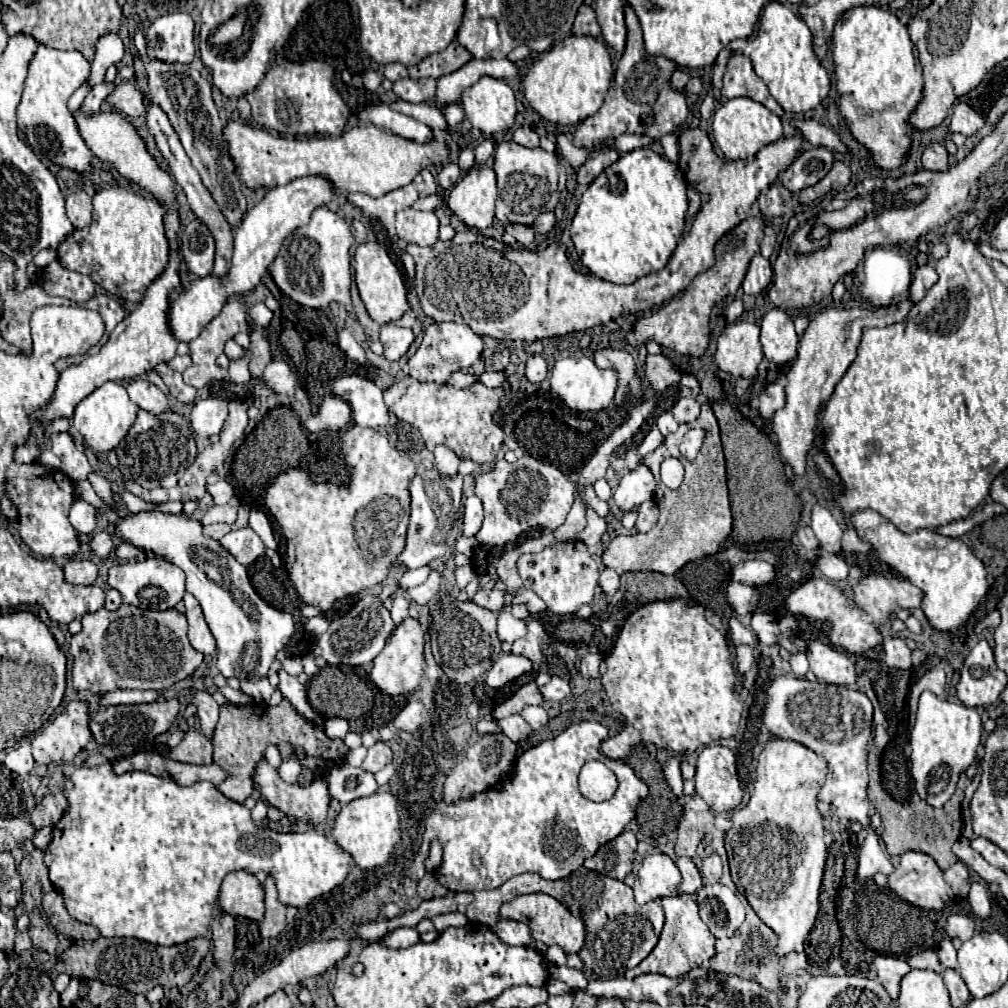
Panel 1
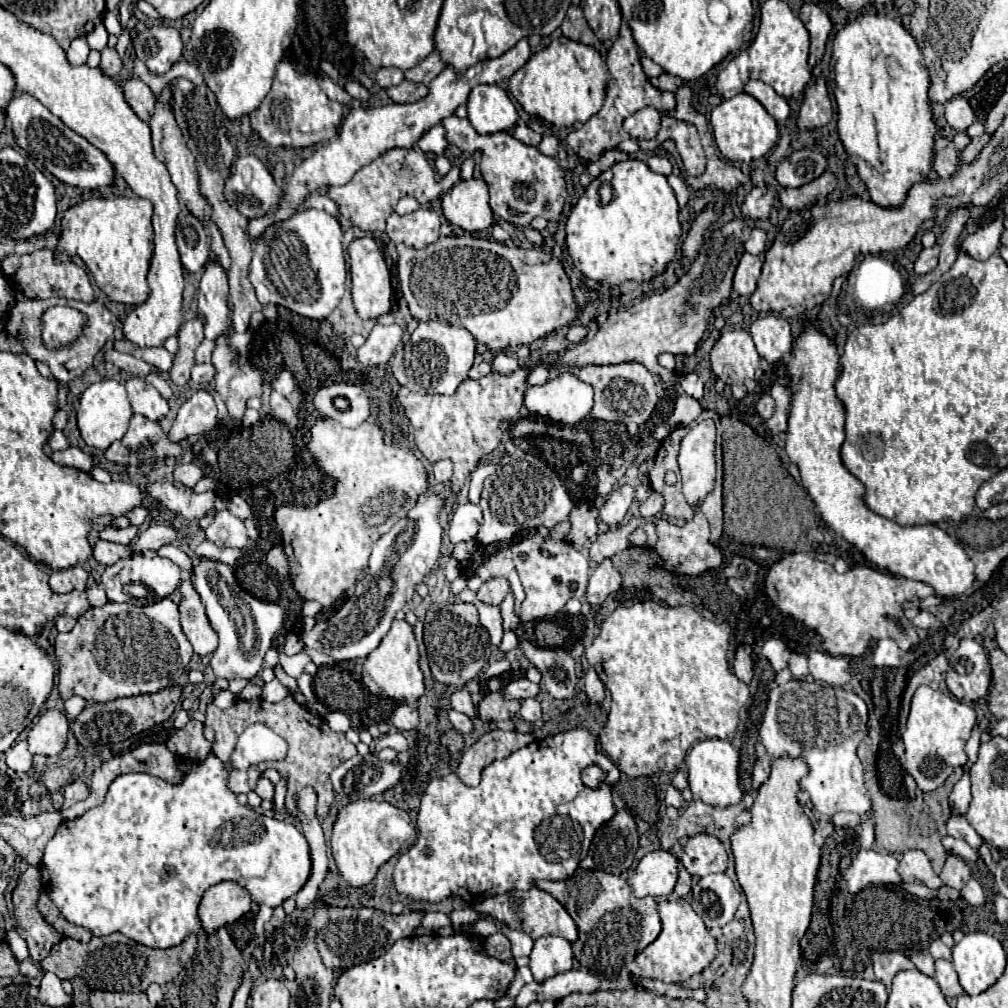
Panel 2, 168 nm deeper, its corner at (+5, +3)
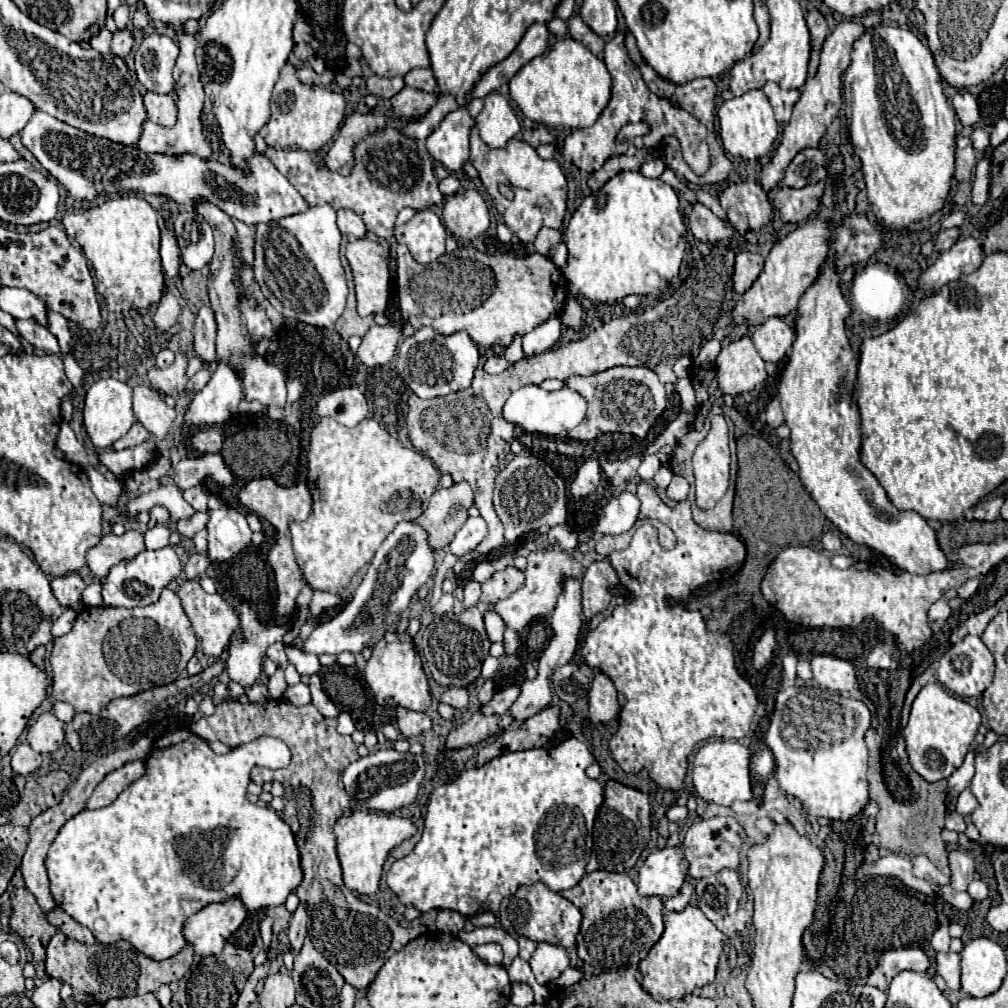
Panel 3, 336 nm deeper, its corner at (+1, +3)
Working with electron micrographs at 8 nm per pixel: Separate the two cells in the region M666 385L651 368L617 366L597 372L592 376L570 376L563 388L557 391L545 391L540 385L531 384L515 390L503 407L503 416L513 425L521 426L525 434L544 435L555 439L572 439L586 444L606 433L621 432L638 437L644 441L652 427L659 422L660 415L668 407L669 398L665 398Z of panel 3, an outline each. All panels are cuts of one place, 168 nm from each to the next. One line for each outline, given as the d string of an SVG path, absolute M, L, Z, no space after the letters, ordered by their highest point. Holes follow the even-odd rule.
M617 366L597 372L592 376L570 376L565 385L583 395L588 403L587 413L577 427L573 428L567 439L586 444L606 433L621 432L638 437L644 441L652 427L659 422L660 415L668 407L669 398L665 398L666 385L651 368Z
M531 384L515 390L503 407L503 416L513 425L521 426L525 434L567 439L569 432L585 419L588 403L583 395L565 384L557 391L545 391Z

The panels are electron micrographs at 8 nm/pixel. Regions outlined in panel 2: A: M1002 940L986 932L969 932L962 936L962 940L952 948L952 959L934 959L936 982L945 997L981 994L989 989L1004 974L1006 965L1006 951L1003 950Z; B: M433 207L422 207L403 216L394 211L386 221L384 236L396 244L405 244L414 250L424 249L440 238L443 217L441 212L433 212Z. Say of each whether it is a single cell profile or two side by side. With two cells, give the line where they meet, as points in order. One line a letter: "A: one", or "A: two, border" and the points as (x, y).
A: two, border (951, 960), (957, 976), (964, 992)
B: one

